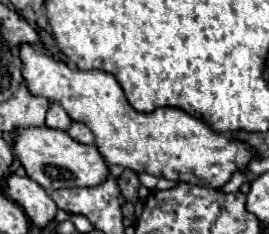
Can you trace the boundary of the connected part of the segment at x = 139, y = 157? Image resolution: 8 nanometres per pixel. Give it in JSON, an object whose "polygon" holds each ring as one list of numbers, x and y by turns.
{"polygon":[[22,43,18,47,18,53,20,53,20,61,22,61,22,77,24,77,28,91,32,95,46,97,50,103,60,103,72,121,84,123,94,133,94,145,98,147,100,155,104,157,104,161,110,167,120,165,120,167,132,169,136,173,146,171,146,173,152,173,156,177,164,177,170,181,184,181,184,183,192,183,192,185,200,185,200,187,220,189,228,183,230,175,236,169,246,169,248,161,252,159,252,151,246,143,230,141,230,139,214,133,204,121,190,117,182,109,160,107,152,113,140,113,140,111,132,109,130,103,126,101,124,91,118,85,118,81,106,71,70,69,64,61,58,61,48,51,38,49,30,43]]}

